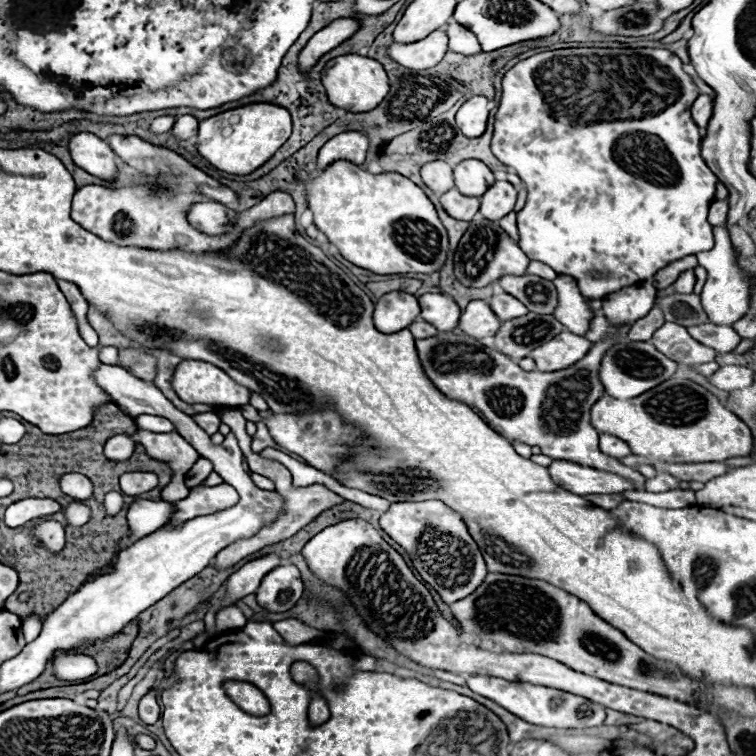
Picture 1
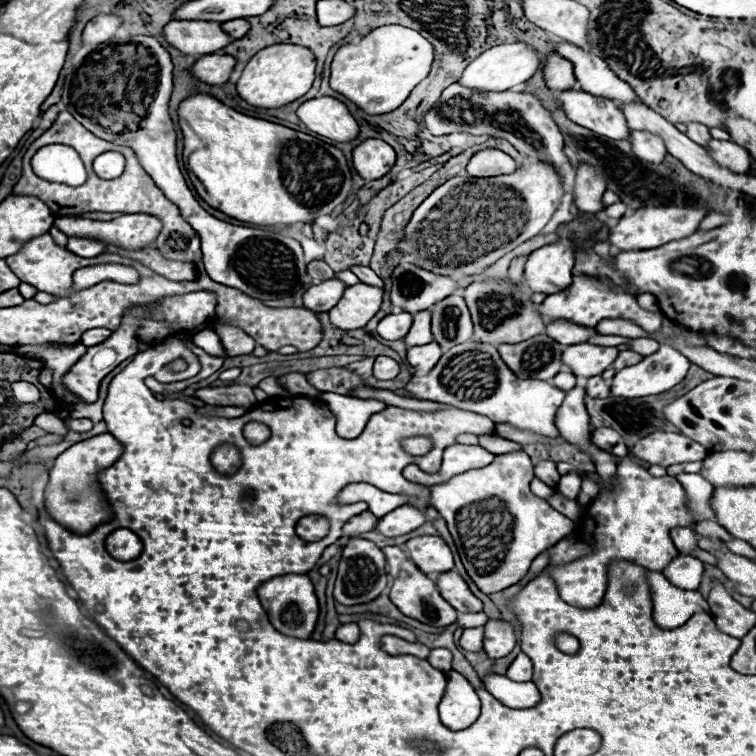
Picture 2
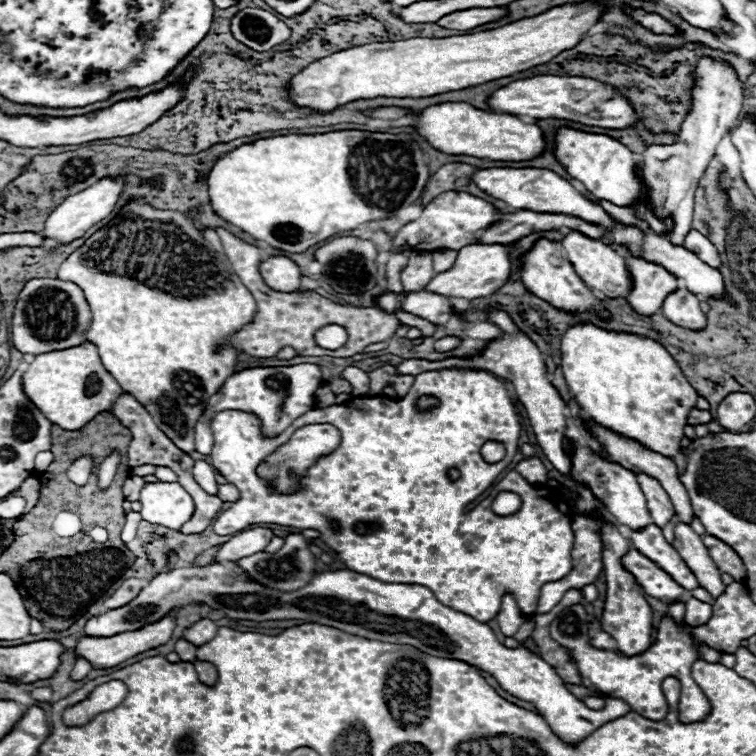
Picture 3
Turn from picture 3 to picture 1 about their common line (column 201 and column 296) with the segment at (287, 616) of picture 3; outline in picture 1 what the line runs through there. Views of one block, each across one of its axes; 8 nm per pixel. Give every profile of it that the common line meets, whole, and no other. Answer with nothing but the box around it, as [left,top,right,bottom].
[256,564,304,612]

